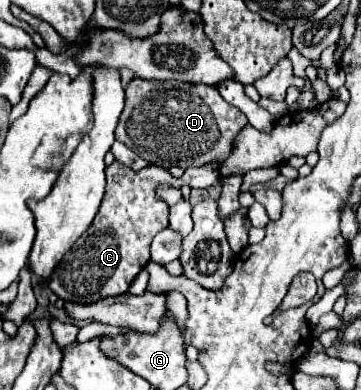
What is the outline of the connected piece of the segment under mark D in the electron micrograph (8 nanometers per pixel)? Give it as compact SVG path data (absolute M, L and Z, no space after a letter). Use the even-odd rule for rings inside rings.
M133 77L125 87L125 109L119 117L115 137L149 165L203 167L221 165L235 145L235 137L247 125L247 117L229 105L215 87L183 81L145 81Z

